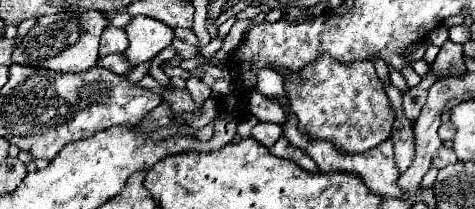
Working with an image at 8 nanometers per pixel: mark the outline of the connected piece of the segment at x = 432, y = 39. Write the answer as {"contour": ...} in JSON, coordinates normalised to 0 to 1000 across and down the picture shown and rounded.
{"contour":[[[924,120],[899,167],[897,187],[901,211],[926,230],[945,187],[943,134],[935,120]]]}

